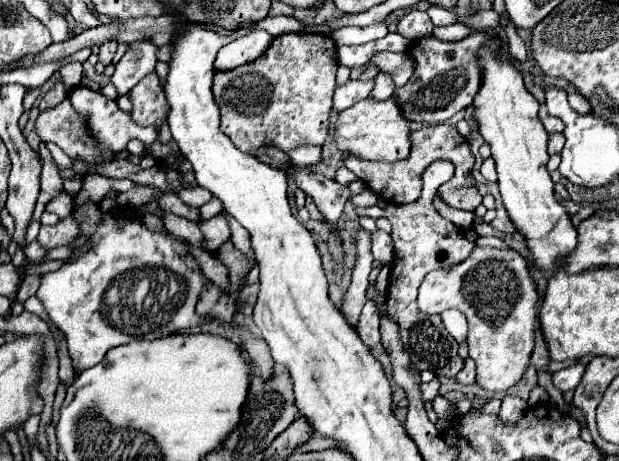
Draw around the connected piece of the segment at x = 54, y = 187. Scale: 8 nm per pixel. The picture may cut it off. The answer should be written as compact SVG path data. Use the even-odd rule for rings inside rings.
M44 142L39 144L40 157L44 159L44 167L42 167L42 189L40 189L40 197L34 209L34 219L40 219L40 215L44 213L44 207L50 199L54 199L58 193L62 193L62 177L60 171L50 155L50 151L46 149Z

